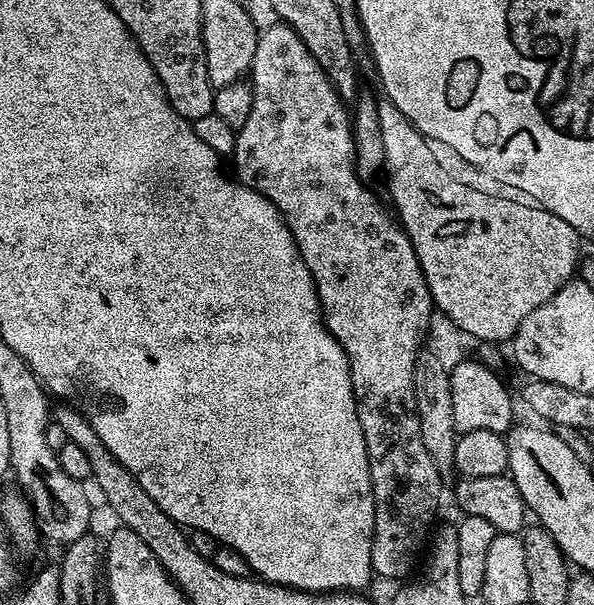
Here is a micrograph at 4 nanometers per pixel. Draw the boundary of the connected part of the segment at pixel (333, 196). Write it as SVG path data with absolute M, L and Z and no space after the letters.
M275 21L272 27L266 28L264 26L260 30L259 40L257 41L257 53L253 53L253 65L249 72L249 82L253 89L253 110L249 113L249 121L245 121L245 125L238 128L235 137L233 162L235 162L236 172L234 171L234 174L239 182L247 187L252 187L257 193L261 193L270 203L274 203L275 208L282 213L283 220L287 222L287 228L293 233L297 249L301 253L301 257L305 261L305 265L315 282L315 288L319 294L319 303L323 307L323 320L327 322L328 329L331 330L333 337L341 345L341 349L349 361L349 373L351 374L353 397L355 398L355 412L361 421L361 433L365 433L365 449L369 457L369 473L371 474L373 501L375 502L375 524L373 525L373 537L371 538L371 570L378 578L380 575L383 579L399 579L398 581L403 581L416 570L417 564L424 554L425 544L428 542L429 532L432 530L431 522L434 521L435 510L439 507L439 494L442 493L443 487L445 487L445 481L439 476L439 470L433 461L433 457L429 457L429 449L425 449L425 441L421 441L421 421L419 420L417 401L415 400L415 362L421 348L424 346L425 332L433 320L433 304L431 302L431 294L429 293L429 285L425 281L423 271L419 267L417 253L413 249L411 238L407 236L407 232L393 218L392 212L388 208L387 212L375 200L374 193L367 188L370 186L360 179L355 171L355 139L351 135L352 116L349 114L348 104L340 99L339 94L333 89L329 77L325 77L321 65L317 65L313 53L309 53L309 49L305 49L301 37L297 37L297 33L288 23Z

